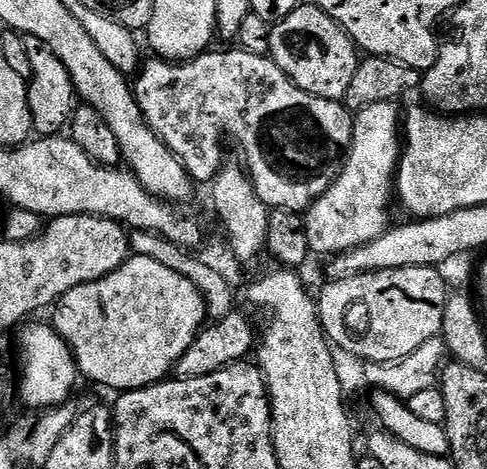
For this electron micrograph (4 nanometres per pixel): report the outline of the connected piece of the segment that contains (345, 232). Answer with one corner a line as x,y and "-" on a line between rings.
397,102
377,103
354,115
354,133
346,161
342,164
342,172
336,177
334,184
304,212
307,245
315,256
342,255
345,251
351,251
360,245
368,245
368,241
376,241
376,237
390,230
390,202
393,204
396,199
398,160
402,157
404,146
404,139
400,134
398,107

